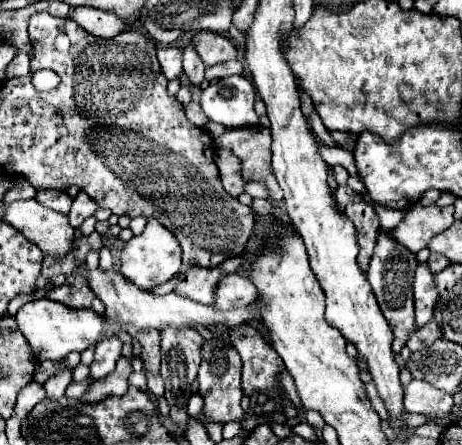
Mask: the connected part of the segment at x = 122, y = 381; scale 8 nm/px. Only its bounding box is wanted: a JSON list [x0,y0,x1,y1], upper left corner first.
[81,357,133,403]

